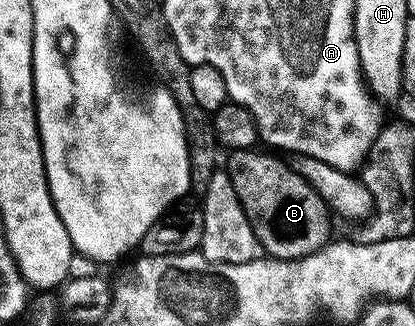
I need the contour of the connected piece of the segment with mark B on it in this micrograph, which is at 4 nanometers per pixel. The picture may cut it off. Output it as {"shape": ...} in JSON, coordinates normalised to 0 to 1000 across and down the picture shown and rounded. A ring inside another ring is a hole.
{"shape":[[[624,454],[561,457],[547,472],[545,528],[554,561],[564,561],[564,598],[573,598],[573,623],[583,623],[583,647],[593,647],[593,672],[627,736],[627,761],[648,791],[670,801],[718,801],[723,791],[766,773],[802,736],[802,656],[790,629],[771,607],[766,586],[708,525],[692,491],[672,494],[646,469],[624,469]]]}

